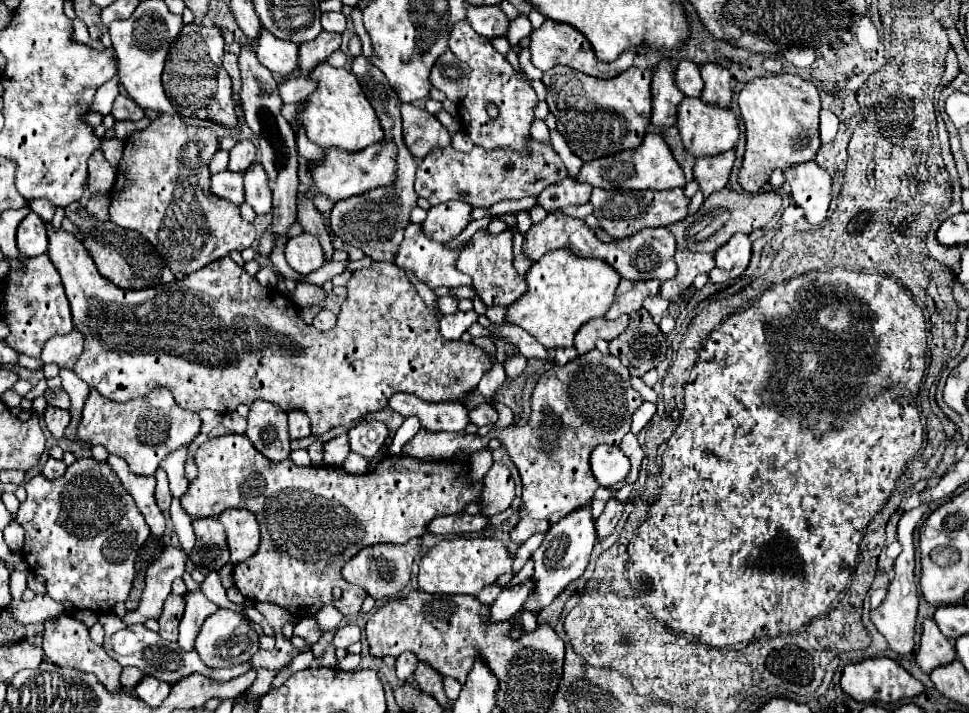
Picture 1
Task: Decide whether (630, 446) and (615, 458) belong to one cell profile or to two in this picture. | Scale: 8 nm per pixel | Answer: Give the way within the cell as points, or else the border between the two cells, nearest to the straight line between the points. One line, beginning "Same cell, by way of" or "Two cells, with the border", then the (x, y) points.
Two cells, with the border (609, 489), (621, 484), (631, 470), (631, 462), (625, 453), (619, 449), (619, 446)

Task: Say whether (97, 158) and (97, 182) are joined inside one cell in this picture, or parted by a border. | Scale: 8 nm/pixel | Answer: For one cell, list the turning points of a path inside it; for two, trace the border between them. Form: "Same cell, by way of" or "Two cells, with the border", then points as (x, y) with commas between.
Same cell, by way of (102, 170)

